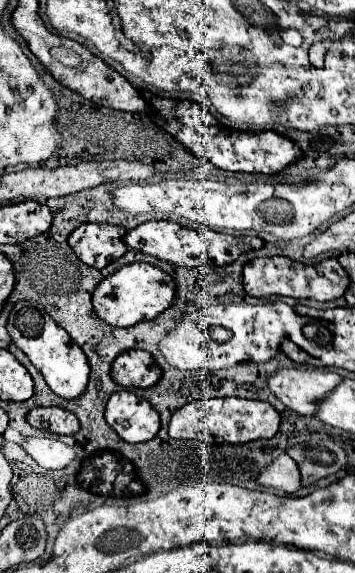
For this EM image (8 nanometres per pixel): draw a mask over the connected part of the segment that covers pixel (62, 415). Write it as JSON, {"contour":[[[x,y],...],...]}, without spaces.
{"contour":[[[38,406],[28,412],[26,420],[30,426],[52,434],[76,434],[80,430],[78,418],[70,410],[58,406]]]}

